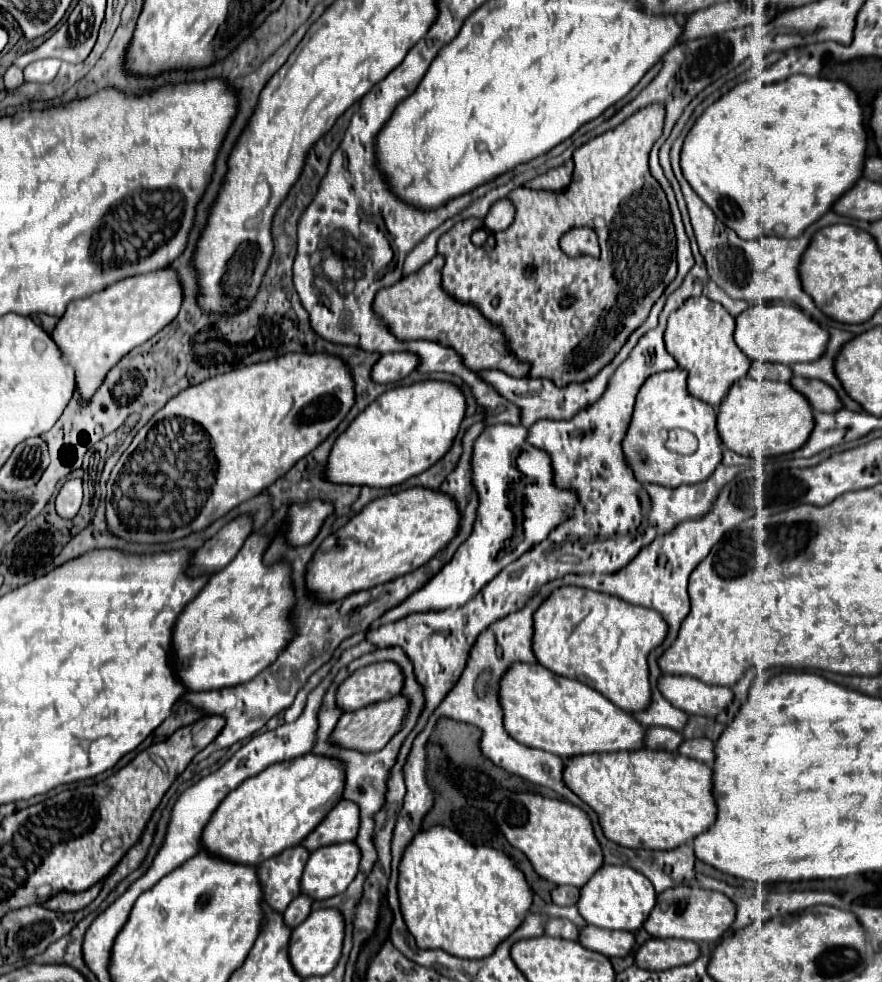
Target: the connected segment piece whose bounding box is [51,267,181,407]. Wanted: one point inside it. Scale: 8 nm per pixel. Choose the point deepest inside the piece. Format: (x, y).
(95, 332)

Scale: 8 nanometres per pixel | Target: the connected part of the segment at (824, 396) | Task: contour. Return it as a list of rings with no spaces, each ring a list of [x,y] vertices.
[[[793,377],[791,385],[801,391],[801,395],[807,397],[807,401],[813,407],[813,416],[815,413],[833,413],[839,411],[843,405],[837,397],[837,393],[833,391],[833,387],[829,387],[827,383],[819,381],[819,379],[807,379],[807,377]]]

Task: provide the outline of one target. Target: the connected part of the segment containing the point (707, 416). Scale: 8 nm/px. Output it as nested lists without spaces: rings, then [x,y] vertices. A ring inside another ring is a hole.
[[[671,369],[651,375],[645,385],[641,385],[635,401],[635,411],[629,423],[629,429],[621,441],[627,467],[633,471],[635,479],[641,483],[655,483],[663,487],[693,485],[705,481],[715,467],[721,463],[721,443],[715,429],[717,411],[709,403],[703,403],[689,395],[687,391],[687,371]],[[671,429],[687,429],[699,441],[699,447],[693,455],[675,455],[665,443]]]

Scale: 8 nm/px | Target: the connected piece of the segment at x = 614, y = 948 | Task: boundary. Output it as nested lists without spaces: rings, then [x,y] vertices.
[[[585,925],[579,931],[579,943],[605,957],[625,957],[633,949],[635,937],[629,931],[609,931]]]

